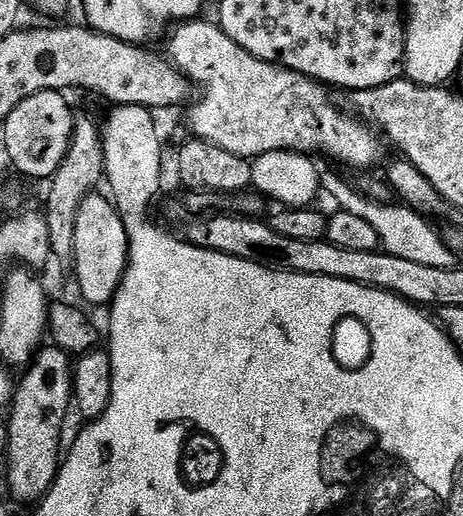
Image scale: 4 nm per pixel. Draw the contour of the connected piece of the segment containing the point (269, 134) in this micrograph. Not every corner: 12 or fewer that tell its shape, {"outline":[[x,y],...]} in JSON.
{"outline":[[177,24],[167,56],[199,92],[193,138],[255,159],[385,160],[321,82]]}

